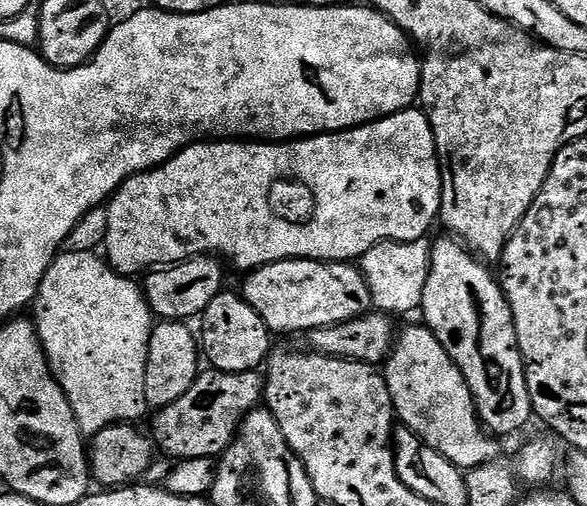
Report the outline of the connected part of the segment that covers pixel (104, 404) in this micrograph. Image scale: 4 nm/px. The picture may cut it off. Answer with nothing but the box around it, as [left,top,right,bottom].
[32,252,156,439]

